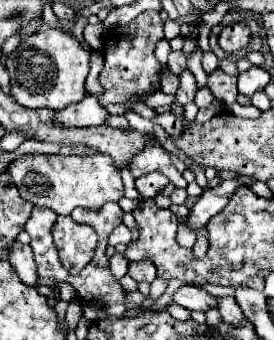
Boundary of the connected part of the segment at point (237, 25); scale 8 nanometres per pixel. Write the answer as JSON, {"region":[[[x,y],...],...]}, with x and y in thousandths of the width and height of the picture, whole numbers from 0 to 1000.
{"region":[[[850,65],[799,94],[799,135],[828,159],[850,159],[865,147],[901,141],[916,129],[916,118],[923,118],[923,100],[916,100],[909,76],[880,71],[880,65]]]}

